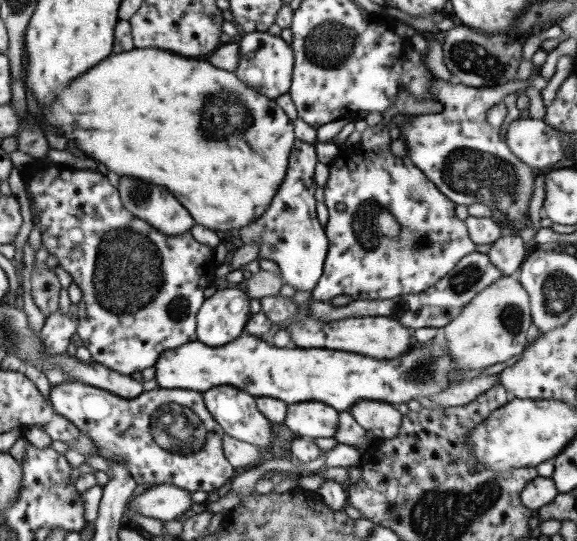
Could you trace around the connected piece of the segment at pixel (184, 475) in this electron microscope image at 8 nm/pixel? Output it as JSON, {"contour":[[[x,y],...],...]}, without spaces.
{"contour":[[[64,380],[60,384],[50,385],[48,401],[58,415],[62,415],[78,431],[94,441],[100,456],[108,459],[114,457],[122,461],[130,477],[138,485],[170,484],[187,492],[205,491],[214,494],[224,490],[230,479],[238,472],[224,457],[222,451],[224,431],[206,411],[199,391],[156,387],[132,399],[122,399],[109,391],[88,384]]]}

